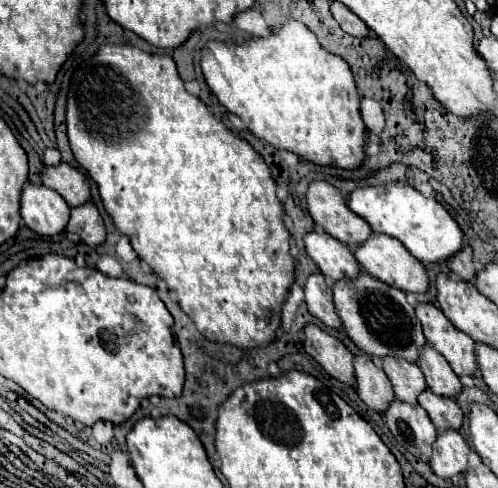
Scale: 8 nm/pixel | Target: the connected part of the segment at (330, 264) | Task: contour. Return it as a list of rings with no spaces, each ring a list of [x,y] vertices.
[[[313,229],[305,233],[303,243],[307,255],[315,261],[319,271],[325,277],[331,277],[333,281],[337,281],[339,277],[353,277],[361,271],[351,249],[341,241],[333,239],[331,235],[327,235],[325,231]]]

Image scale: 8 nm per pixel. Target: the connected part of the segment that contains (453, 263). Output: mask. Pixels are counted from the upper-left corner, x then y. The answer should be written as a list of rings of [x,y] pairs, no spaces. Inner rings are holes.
[[[465,243],[463,249],[459,253],[455,253],[453,257],[447,259],[447,267],[451,269],[451,273],[455,273],[457,277],[465,279],[465,281],[471,281],[477,273],[473,261],[471,261],[471,245]]]

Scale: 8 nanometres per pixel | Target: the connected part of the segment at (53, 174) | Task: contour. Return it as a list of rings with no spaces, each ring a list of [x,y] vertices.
[[[67,163],[45,165],[41,169],[41,183],[49,189],[55,189],[67,201],[69,207],[87,203],[91,199],[87,177]]]

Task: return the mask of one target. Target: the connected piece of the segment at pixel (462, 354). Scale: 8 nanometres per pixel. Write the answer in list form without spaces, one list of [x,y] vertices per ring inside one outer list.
[[[419,303],[415,307],[415,313],[423,325],[425,339],[449,361],[451,369],[457,375],[473,375],[477,371],[473,353],[475,341],[455,329],[455,325],[451,325],[443,311],[431,303]]]

